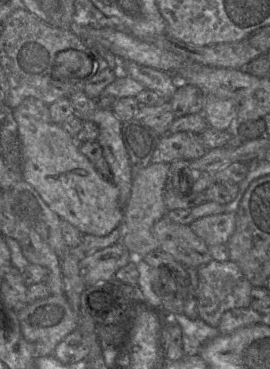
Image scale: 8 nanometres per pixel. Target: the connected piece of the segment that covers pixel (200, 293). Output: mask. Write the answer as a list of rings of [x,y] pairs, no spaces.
[[[212,259],[198,268],[198,287],[196,290],[198,316],[212,327],[218,327],[222,315],[231,309],[248,308],[253,286],[239,266],[231,261],[220,262]]]

